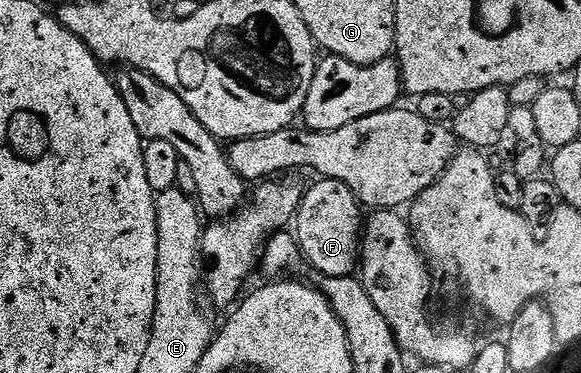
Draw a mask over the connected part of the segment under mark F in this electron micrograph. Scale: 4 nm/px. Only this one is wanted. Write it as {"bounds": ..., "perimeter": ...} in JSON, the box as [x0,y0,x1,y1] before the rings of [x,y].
{"bounds":[293,178,365,278],"perimeter":[[[318,178],[317,183],[309,185],[303,194],[302,202],[295,215],[293,231],[299,248],[309,265],[313,265],[323,277],[343,278],[352,276],[359,267],[360,244],[362,242],[363,226],[365,217],[363,207],[359,204],[353,191],[340,180]]]}

